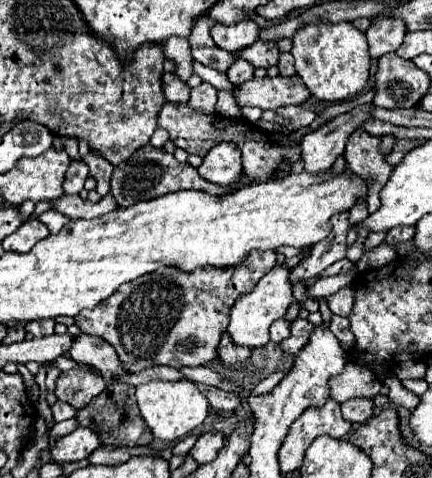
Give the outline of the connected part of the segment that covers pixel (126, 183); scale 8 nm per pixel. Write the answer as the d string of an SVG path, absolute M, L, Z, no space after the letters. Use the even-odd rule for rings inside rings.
M151 145L137 149L137 153L133 153L133 157L125 161L125 165L117 165L111 177L111 195L117 199L121 207L131 207L139 201L149 201L149 199L155 199L155 197L161 197L173 191L181 191L181 189L195 189L195 191L203 191L209 195L229 193L229 189L221 189L221 185L213 185L201 179L197 169L191 167L189 163L179 163L173 155L165 153L163 149L151 147Z

